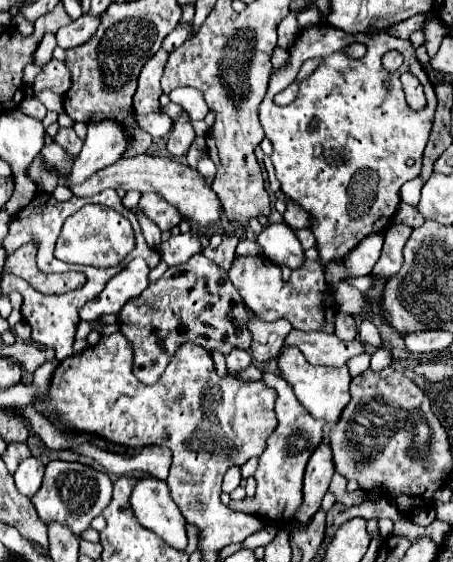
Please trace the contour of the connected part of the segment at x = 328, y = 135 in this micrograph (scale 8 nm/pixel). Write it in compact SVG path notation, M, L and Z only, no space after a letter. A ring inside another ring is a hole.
M317 25L297 33L295 45L289 49L289 55L291 55L289 65L271 75L267 95L259 107L259 119L265 129L265 137L273 143L271 159L275 175L281 181L281 191L311 215L309 229L317 239L315 249L319 253L319 263L327 267L331 261L343 261L361 243L363 237L371 233L381 233L391 225L393 215L397 213L401 203L399 199L401 185L409 179L415 179L421 171L423 149L431 133L437 97L435 97L435 87L431 85L425 69L417 61L411 43L391 37L389 33L375 35L375 39L367 39L367 35L343 35L343 31L331 31L331 27ZM351 43L363 43L367 47L367 53L361 59L349 57L345 49ZM393 49L399 51L405 61L395 73L387 73L381 65L381 57ZM307 59L321 59L321 63L307 79L299 81L299 93L295 101L291 101L285 107L275 105L273 97L283 89L287 89L297 79L297 73ZM405 71L413 73L425 87L427 105L421 111L413 111L405 103L405 95L399 81L401 73ZM385 81L391 83L389 89L385 89ZM313 119L317 119L317 127L311 131ZM407 159L415 161L413 167L405 165Z

